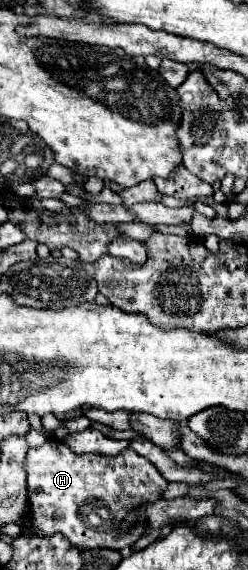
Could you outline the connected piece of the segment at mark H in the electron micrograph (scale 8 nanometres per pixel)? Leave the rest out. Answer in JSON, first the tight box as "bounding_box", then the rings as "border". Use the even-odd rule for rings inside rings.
{"bounding_box":[25,439,167,549],"border":[[[47,439],[41,447],[29,449],[25,469],[31,501],[29,517],[35,525],[33,533],[63,533],[81,549],[123,549],[133,545],[141,535],[145,535],[147,525],[145,521],[137,521],[127,531],[127,537],[119,537],[123,519],[127,513],[135,513],[143,509],[143,505],[157,501],[159,493],[167,489],[167,479],[155,469],[155,465],[133,449],[125,449],[117,457],[95,453],[77,455],[67,447],[67,443]]]}

